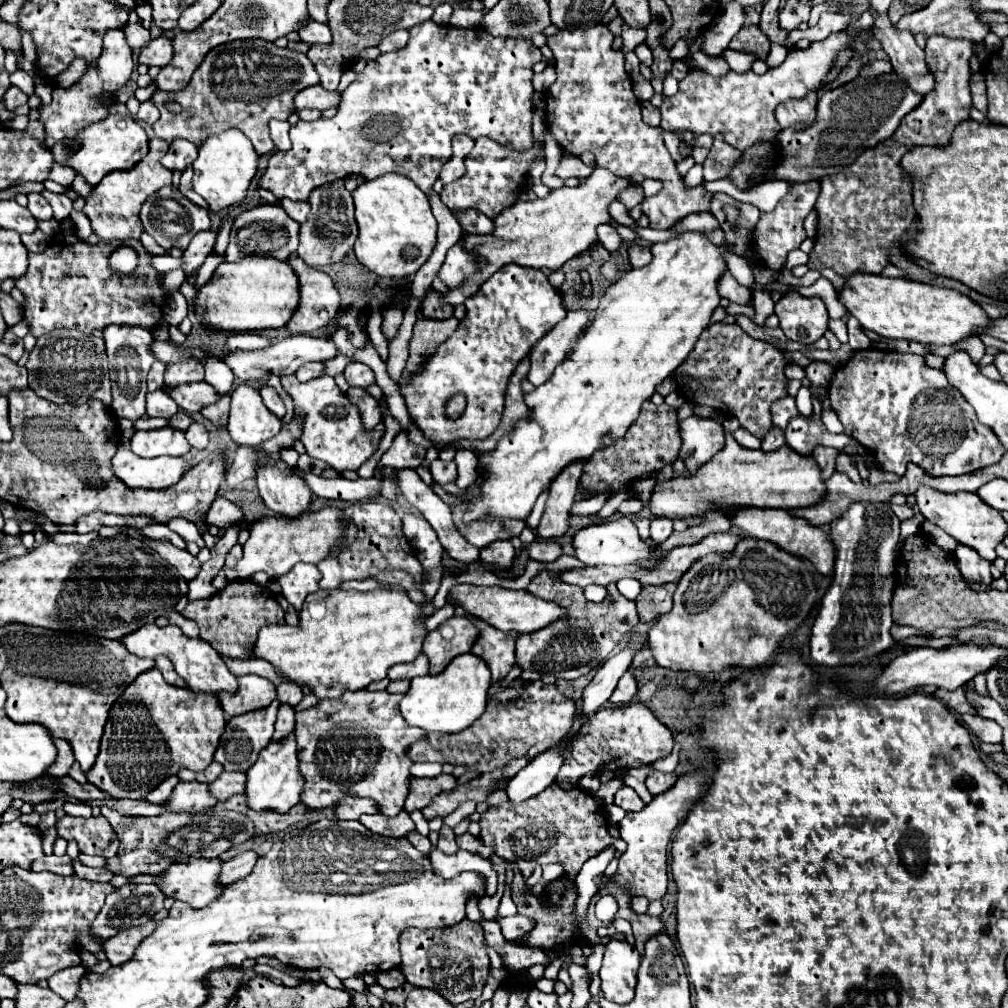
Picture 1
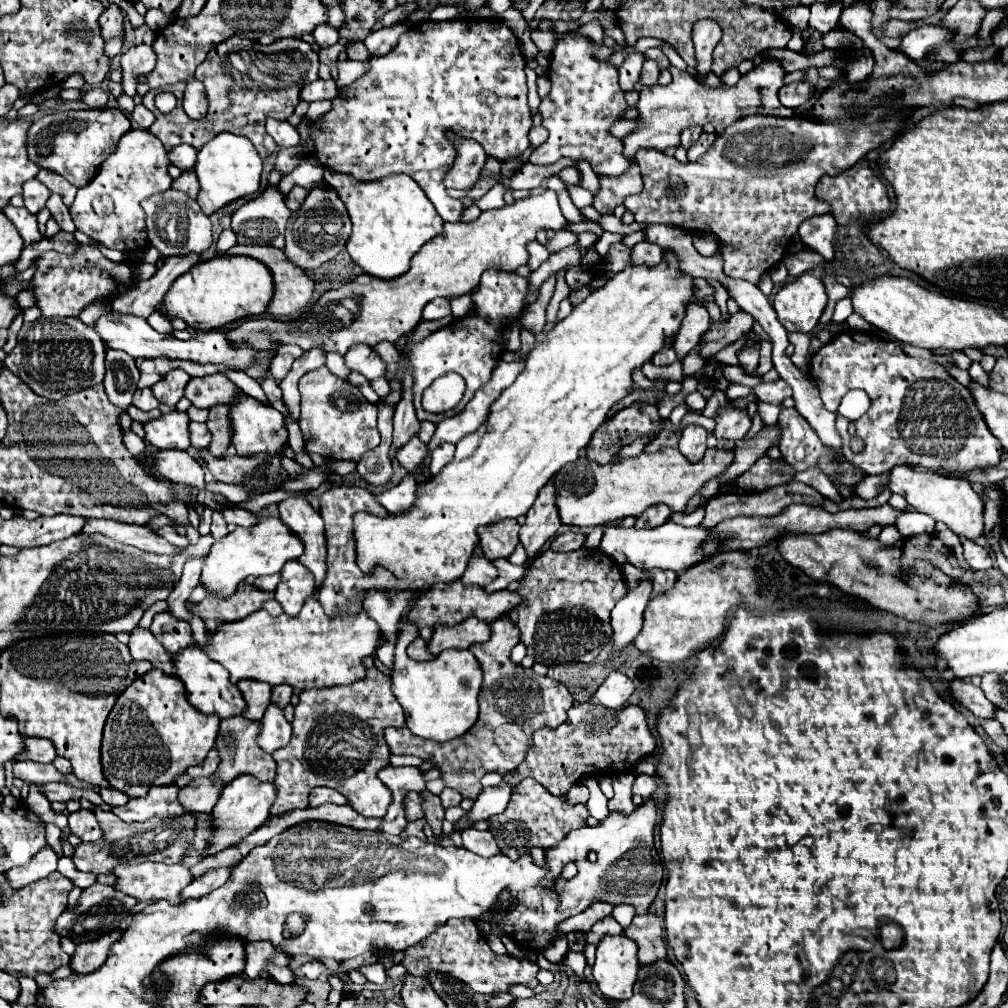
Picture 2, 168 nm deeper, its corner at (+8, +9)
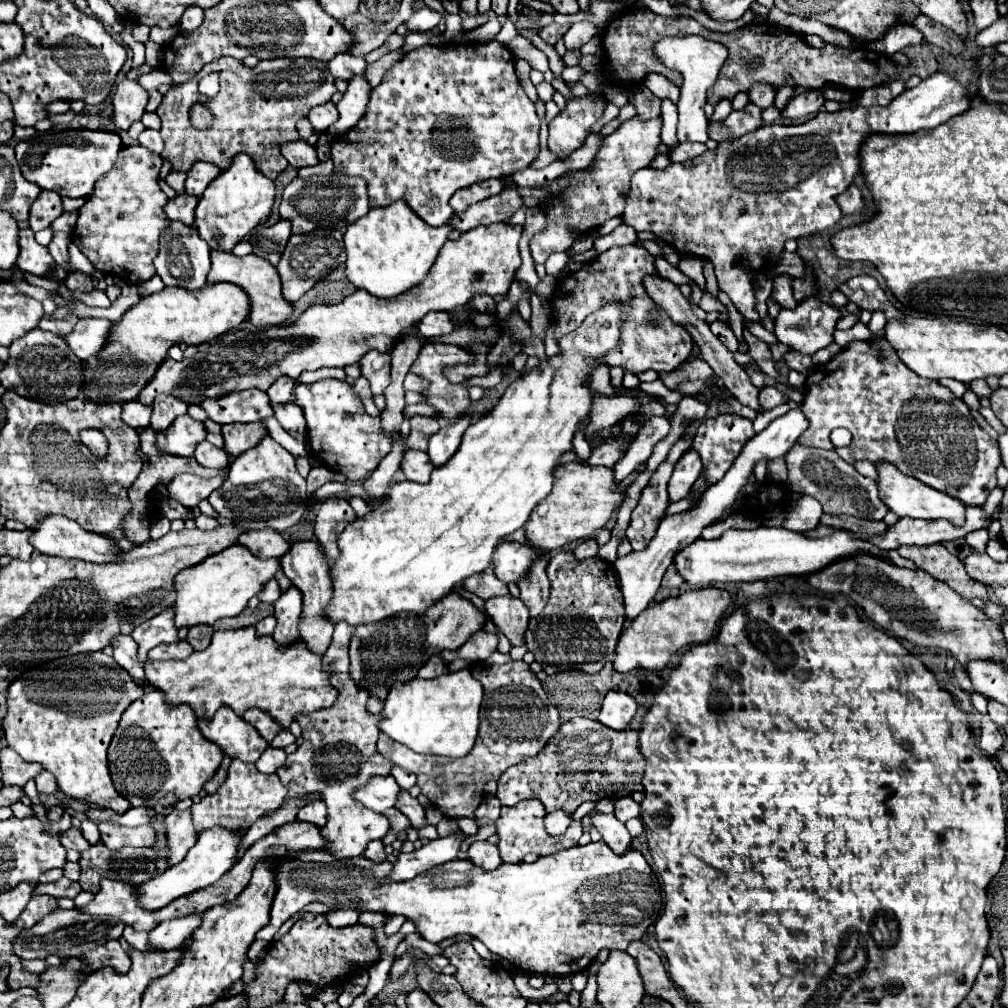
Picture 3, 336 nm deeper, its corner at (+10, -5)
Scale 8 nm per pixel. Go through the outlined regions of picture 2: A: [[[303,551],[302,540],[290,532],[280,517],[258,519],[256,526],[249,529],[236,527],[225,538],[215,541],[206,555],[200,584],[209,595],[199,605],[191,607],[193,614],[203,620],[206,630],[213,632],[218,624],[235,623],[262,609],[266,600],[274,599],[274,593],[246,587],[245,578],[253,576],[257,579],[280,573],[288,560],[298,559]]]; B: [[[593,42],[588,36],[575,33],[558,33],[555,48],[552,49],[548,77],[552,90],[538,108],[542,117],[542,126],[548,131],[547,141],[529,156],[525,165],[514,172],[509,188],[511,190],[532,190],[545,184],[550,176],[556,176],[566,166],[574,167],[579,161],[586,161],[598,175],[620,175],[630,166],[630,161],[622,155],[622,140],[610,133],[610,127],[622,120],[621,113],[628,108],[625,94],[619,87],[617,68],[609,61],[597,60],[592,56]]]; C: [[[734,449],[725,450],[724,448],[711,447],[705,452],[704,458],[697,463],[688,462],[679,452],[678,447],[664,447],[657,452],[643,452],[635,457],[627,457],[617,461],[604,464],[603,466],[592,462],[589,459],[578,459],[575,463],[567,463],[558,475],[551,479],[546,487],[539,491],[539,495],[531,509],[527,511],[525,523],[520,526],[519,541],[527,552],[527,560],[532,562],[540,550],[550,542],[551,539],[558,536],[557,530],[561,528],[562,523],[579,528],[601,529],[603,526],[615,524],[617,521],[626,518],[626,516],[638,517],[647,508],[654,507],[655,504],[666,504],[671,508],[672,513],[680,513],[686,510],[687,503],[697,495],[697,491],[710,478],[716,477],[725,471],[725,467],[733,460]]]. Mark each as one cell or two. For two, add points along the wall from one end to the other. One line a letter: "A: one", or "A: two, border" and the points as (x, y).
A: two, border (243, 583), (224, 599), (218, 599), (209, 595)
B: two, border (528, 161), (548, 164), (559, 158), (569, 157), (575, 163)
C: two, border (554, 479), (555, 506), (558, 517), (562, 522)

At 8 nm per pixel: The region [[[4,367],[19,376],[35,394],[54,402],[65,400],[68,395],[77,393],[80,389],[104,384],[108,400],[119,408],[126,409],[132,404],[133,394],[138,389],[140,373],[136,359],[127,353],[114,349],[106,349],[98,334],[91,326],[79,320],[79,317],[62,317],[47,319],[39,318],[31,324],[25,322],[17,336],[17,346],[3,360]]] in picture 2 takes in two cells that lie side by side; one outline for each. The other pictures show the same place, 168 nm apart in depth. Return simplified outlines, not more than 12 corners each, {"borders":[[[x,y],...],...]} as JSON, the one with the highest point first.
{"borders":[[[79,317],[21,326],[3,364],[61,402],[101,384],[105,343]],[[106,349],[108,400],[128,408],[140,379],[136,359]]]}

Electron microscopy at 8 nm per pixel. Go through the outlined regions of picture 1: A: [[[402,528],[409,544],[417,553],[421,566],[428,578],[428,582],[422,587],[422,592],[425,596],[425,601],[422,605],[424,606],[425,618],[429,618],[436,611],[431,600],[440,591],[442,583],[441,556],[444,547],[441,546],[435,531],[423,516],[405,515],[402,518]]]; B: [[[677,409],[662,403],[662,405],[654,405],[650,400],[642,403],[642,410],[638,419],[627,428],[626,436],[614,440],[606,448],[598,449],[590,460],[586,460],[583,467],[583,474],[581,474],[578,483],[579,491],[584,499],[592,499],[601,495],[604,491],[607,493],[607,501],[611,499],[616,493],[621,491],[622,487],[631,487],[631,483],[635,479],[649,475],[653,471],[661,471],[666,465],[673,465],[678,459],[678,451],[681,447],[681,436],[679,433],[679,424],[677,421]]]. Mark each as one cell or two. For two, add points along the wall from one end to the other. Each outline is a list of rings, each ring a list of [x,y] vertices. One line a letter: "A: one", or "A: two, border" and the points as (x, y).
A: one
B: one

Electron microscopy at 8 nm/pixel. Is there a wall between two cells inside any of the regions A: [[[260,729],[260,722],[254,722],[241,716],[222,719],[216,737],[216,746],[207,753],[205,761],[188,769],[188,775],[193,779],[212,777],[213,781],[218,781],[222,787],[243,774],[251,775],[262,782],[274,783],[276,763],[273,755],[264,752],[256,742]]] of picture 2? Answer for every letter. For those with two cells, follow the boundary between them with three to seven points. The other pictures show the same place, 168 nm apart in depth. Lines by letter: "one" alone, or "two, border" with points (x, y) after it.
A: two, border (214, 746), (219, 755), (219, 763), (211, 774), (212, 776)

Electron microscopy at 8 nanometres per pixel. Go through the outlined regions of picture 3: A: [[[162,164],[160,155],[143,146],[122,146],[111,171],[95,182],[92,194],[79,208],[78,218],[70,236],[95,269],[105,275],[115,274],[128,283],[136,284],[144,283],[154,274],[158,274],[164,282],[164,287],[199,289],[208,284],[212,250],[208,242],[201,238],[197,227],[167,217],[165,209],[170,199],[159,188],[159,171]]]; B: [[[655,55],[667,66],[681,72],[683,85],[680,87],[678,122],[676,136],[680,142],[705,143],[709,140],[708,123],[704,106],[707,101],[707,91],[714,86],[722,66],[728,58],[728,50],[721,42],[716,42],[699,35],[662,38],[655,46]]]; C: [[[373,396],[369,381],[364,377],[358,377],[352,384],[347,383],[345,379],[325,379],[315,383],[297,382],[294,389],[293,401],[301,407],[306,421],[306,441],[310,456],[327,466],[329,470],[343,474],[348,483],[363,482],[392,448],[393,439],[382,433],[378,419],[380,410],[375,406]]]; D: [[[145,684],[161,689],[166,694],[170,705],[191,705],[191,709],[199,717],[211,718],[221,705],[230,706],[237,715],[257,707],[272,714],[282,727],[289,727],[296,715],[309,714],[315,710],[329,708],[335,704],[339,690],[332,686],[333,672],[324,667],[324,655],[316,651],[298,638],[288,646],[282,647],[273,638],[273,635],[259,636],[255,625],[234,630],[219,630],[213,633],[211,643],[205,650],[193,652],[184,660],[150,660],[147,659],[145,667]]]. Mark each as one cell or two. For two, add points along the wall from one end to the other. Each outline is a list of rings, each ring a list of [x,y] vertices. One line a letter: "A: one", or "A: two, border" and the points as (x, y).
A: two, border (170, 220), (159, 233), (157, 239), (157, 252), (152, 259), (153, 268), (156, 273)
B: one
C: two, border (352, 384), (354, 392), (364, 409), (370, 415), (377, 417)
D: one

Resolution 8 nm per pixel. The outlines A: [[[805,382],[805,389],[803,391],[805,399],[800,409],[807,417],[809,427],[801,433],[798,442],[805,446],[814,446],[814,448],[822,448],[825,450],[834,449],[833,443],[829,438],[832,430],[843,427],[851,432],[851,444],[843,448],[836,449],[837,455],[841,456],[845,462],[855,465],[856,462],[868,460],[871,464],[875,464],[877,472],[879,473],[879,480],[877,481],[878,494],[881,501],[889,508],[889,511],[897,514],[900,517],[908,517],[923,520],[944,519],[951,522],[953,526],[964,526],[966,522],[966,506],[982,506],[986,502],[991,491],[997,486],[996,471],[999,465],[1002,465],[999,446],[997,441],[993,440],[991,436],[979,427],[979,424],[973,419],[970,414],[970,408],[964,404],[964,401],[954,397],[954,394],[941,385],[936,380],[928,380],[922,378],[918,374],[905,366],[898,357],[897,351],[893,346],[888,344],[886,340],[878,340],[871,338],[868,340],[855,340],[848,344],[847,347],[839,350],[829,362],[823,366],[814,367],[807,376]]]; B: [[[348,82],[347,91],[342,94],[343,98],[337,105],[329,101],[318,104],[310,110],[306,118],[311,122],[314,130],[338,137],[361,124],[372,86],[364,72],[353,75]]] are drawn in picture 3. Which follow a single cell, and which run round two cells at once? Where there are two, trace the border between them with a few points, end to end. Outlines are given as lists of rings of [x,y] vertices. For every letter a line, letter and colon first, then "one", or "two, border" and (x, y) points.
A: two, border (876, 467), (887, 461), (903, 473), (934, 489), (945, 491), (966, 505)
B: two, border (336, 105), (337, 118), (324, 131)

